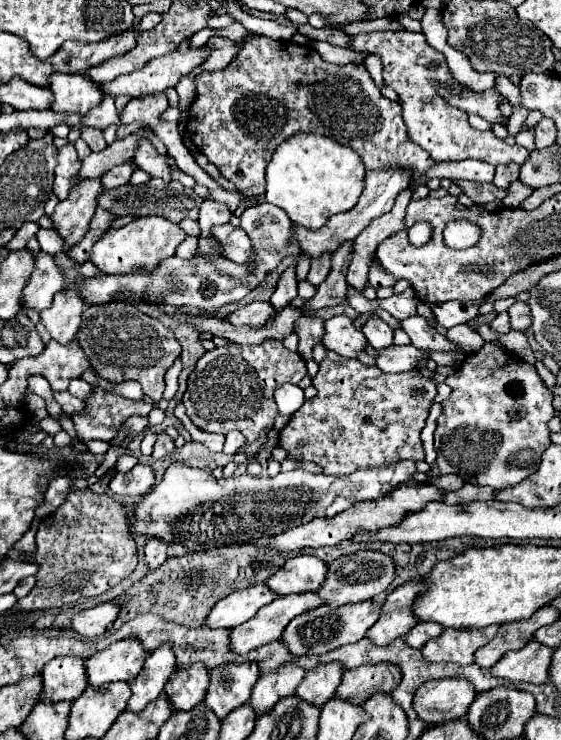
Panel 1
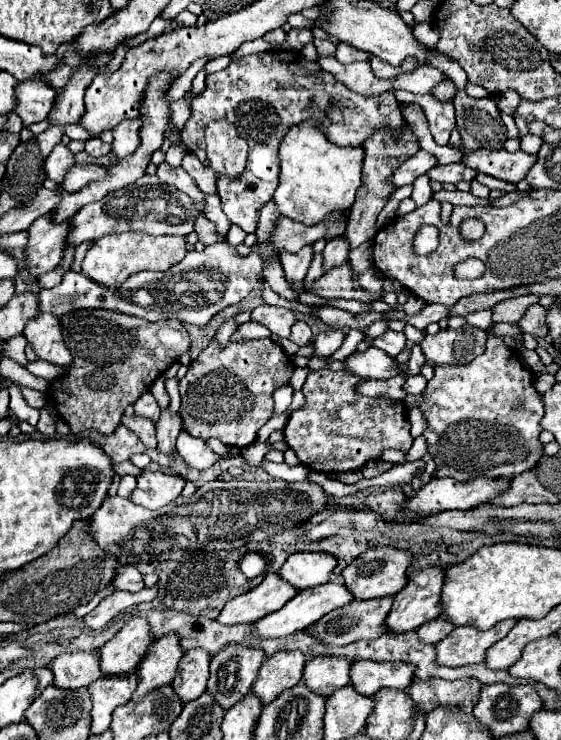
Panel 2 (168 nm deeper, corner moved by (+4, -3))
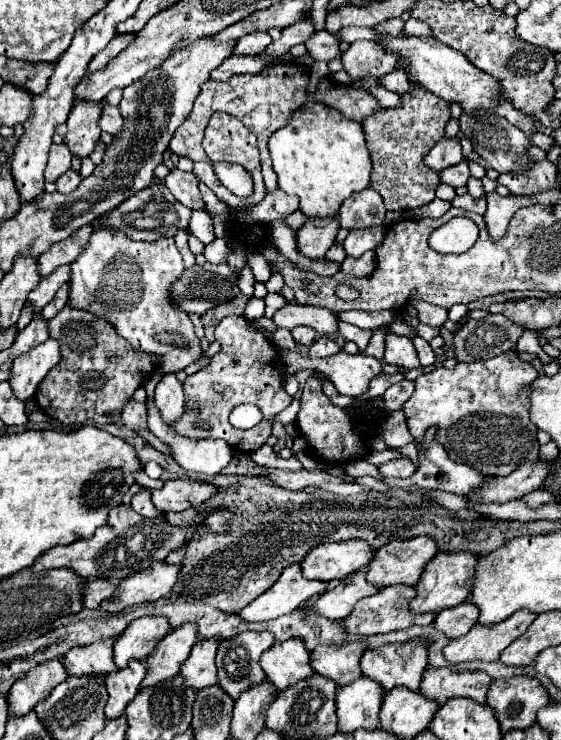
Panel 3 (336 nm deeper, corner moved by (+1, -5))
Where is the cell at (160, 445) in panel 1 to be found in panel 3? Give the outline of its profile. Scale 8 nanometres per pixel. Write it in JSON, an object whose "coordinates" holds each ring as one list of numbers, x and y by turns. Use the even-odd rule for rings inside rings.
{"coordinates":[[129,399,127,405,123,407,123,413,121,413,121,419,123,419,123,425,127,429,147,429,147,407,145,403,137,403,135,399]]}

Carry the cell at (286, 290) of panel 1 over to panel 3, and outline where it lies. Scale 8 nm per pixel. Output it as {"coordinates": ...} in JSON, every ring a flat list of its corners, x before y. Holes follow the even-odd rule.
{"coordinates":[[307,217,305,225,297,231,297,245,303,255,323,257,333,245,339,231,339,217]]}

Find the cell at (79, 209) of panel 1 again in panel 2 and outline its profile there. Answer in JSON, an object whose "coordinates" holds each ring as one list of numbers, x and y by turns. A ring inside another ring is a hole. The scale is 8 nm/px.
{"coordinates":[[50,213,36,219,28,227,30,239,26,245,26,255,28,255,26,269,32,275,42,275,46,271,58,267,62,261,62,255,64,255,64,241,70,231,72,231,72,219,54,223]]}

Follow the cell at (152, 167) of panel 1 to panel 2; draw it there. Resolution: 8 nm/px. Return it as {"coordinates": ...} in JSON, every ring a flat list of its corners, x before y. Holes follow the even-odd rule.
{"coordinates":[[132,119,132,121,122,121,114,127,114,141,112,141,112,153,118,159,126,159,134,153,134,149,138,149,140,145,140,119]]}

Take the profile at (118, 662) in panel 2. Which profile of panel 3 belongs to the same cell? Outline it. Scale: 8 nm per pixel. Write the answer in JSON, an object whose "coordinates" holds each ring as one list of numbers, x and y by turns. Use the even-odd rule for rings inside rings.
{"coordinates":[[147,615,129,623,129,627,117,637,113,647,117,667,125,667,131,659,145,661,169,631,171,625,163,615]]}

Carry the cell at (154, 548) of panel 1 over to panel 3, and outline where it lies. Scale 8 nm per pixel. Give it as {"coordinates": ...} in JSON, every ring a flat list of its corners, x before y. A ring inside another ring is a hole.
{"coordinates":[[93,579,83,585,83,607,97,609,103,599,109,599,115,591,115,585,105,579]]}

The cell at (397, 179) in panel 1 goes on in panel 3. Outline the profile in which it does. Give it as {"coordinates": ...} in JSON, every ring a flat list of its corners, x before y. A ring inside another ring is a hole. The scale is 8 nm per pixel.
{"coordinates":[[441,139,441,141,437,141,437,145,425,157,425,163,429,167,433,167,435,171,441,171,441,169,451,167,451,165,461,163,461,161,463,161,463,153,461,153,459,139]]}

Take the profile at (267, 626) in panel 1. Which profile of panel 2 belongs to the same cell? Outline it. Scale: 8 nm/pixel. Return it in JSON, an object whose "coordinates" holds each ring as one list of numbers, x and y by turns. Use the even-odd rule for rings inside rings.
{"coordinates":[[326,583,326,585,320,585,320,587,314,587,314,589,302,589,296,593,296,597,292,597,282,609,258,619,254,625,252,625,252,635,260,637,260,639,276,639,276,637,284,637,284,635,292,635,300,629,306,629,310,627,312,623,316,623,316,619,320,619,322,615,330,613,332,609,336,607,342,607,346,603,350,603,354,597,352,593,342,585,342,583]]}

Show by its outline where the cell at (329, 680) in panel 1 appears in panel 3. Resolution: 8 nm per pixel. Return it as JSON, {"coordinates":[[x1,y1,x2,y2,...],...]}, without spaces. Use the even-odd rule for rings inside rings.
{"coordinates":[[345,641,343,645,317,645,311,653,311,667,315,673,333,679,339,687,359,679,361,655,365,653,365,641]]}

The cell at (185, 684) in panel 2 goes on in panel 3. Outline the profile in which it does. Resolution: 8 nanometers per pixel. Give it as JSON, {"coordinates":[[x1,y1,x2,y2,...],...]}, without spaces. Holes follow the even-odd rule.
{"coordinates":[[219,637,213,639,199,639,189,655,189,659,181,665,181,675,187,685,195,691,215,685,217,683,217,667,215,667,215,653,219,647]]}

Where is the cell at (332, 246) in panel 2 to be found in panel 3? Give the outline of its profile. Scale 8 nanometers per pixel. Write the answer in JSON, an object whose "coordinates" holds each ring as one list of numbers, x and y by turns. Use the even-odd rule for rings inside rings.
{"coordinates":[[367,227,367,229,353,229,349,231,347,239,343,241,343,247,347,255,361,257,365,251,373,251,385,237,383,227]]}

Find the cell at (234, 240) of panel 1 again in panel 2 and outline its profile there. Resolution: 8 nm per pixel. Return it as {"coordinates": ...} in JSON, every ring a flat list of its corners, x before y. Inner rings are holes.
{"coordinates":[[200,215,200,217,196,219,194,231,198,233,198,237,200,237,200,241,202,241,204,245,214,245,214,243,220,243,220,241,226,241,224,237,220,237,220,235,218,235,218,231,216,231,214,223,212,223,212,221,208,221,204,215]]}

